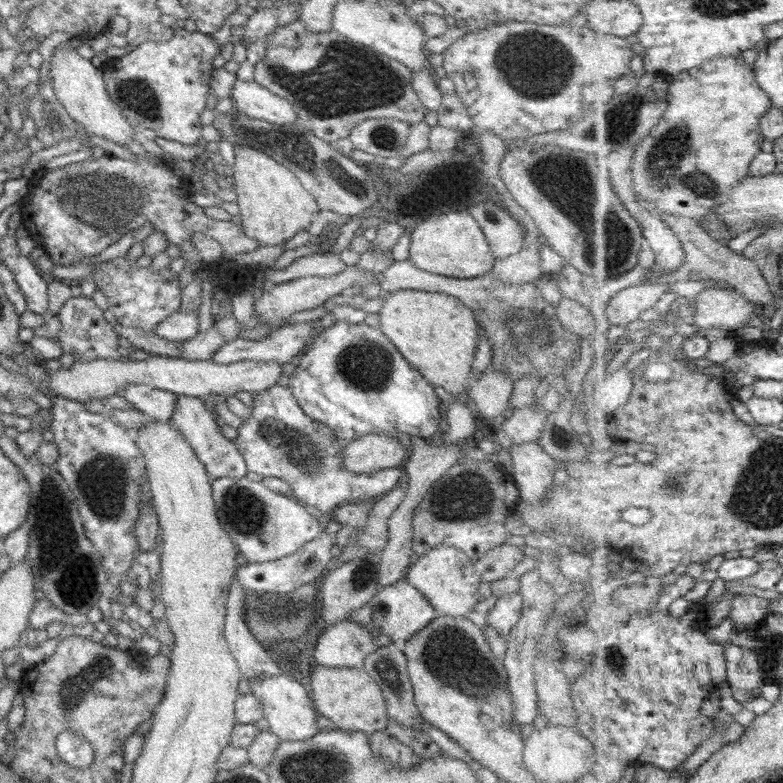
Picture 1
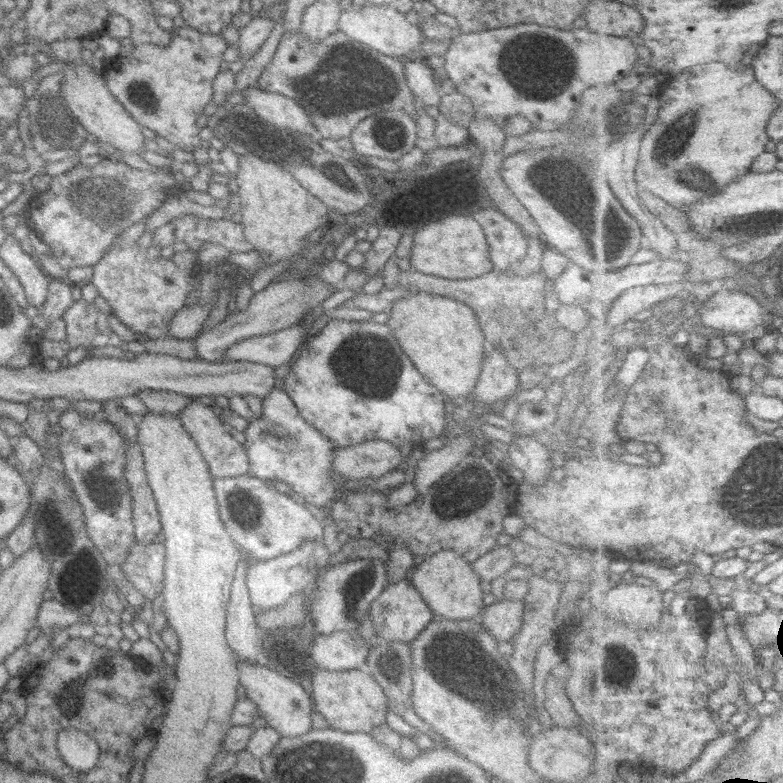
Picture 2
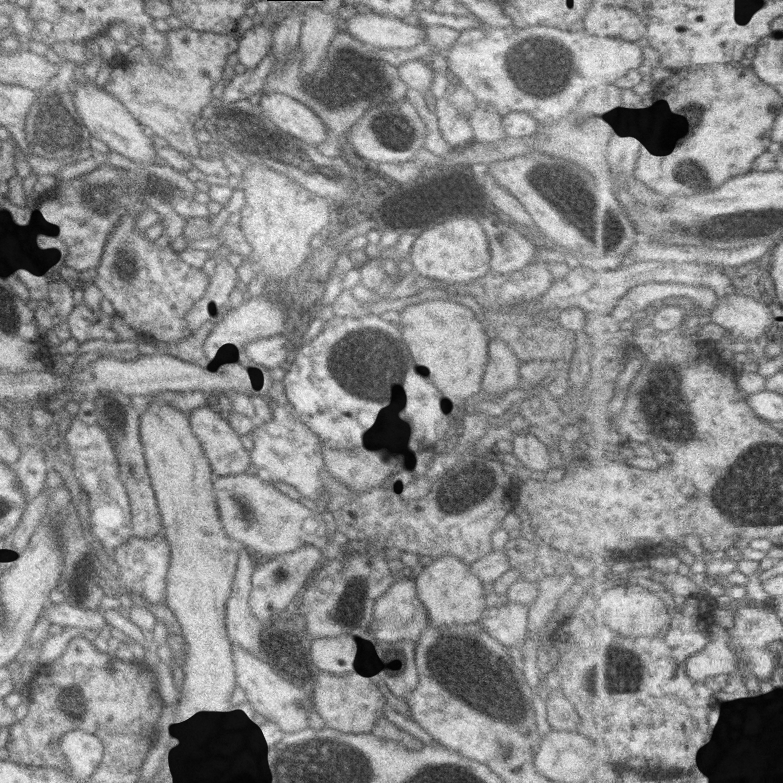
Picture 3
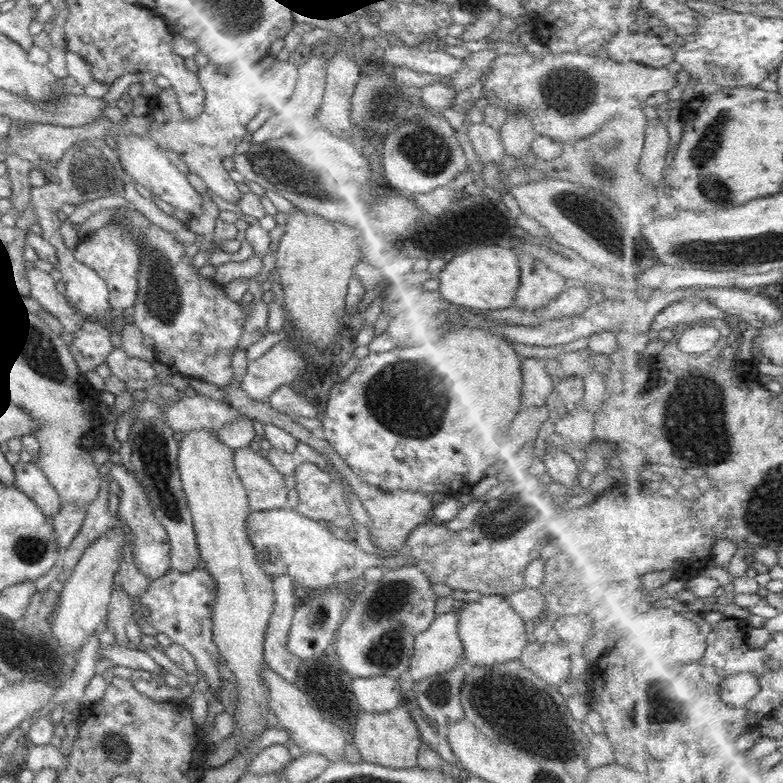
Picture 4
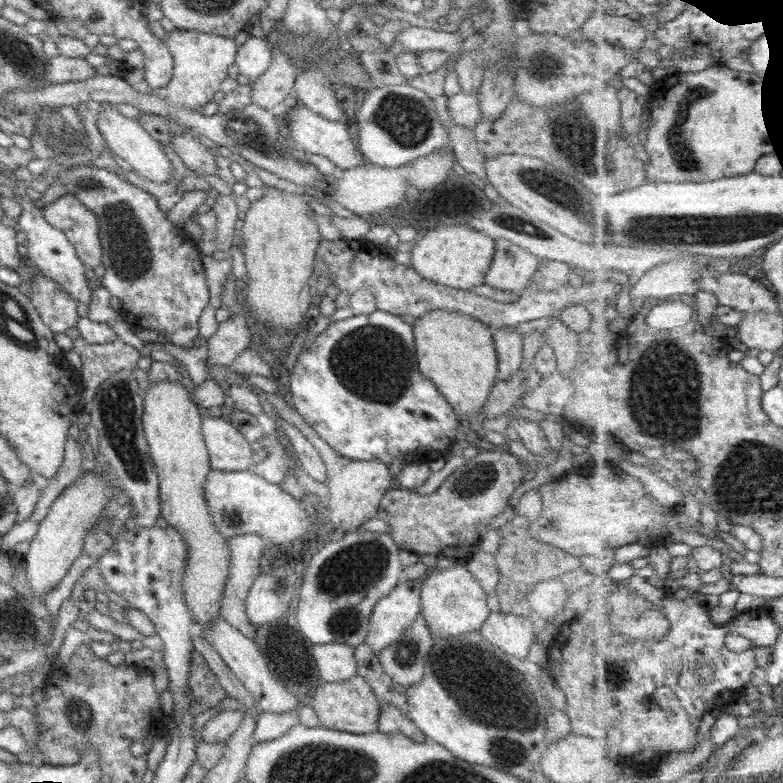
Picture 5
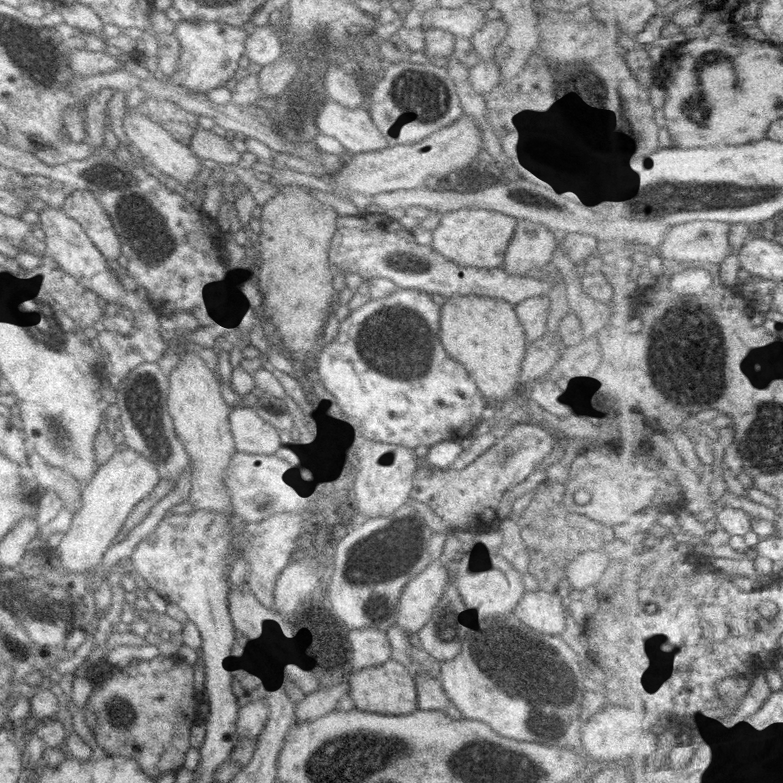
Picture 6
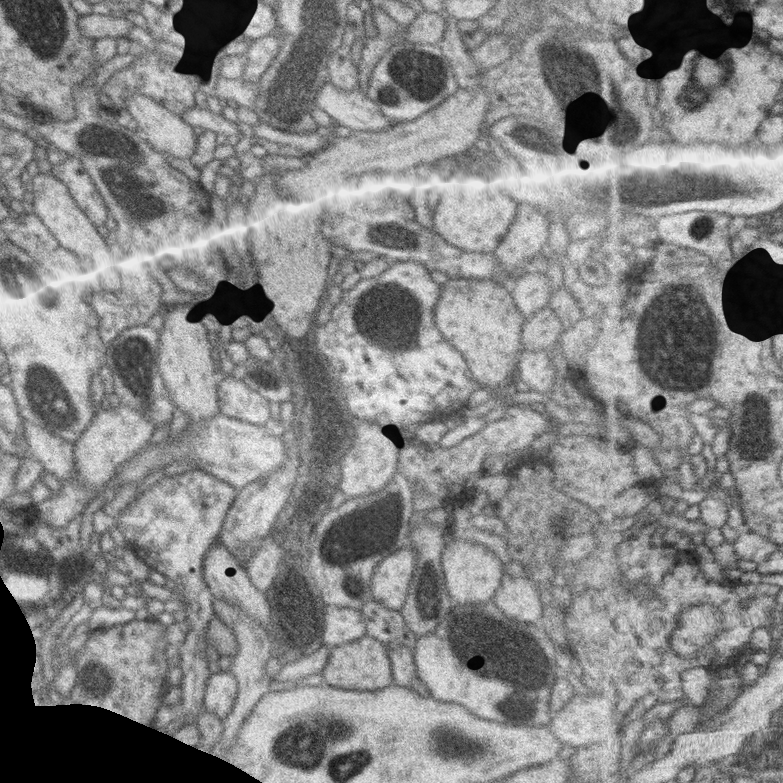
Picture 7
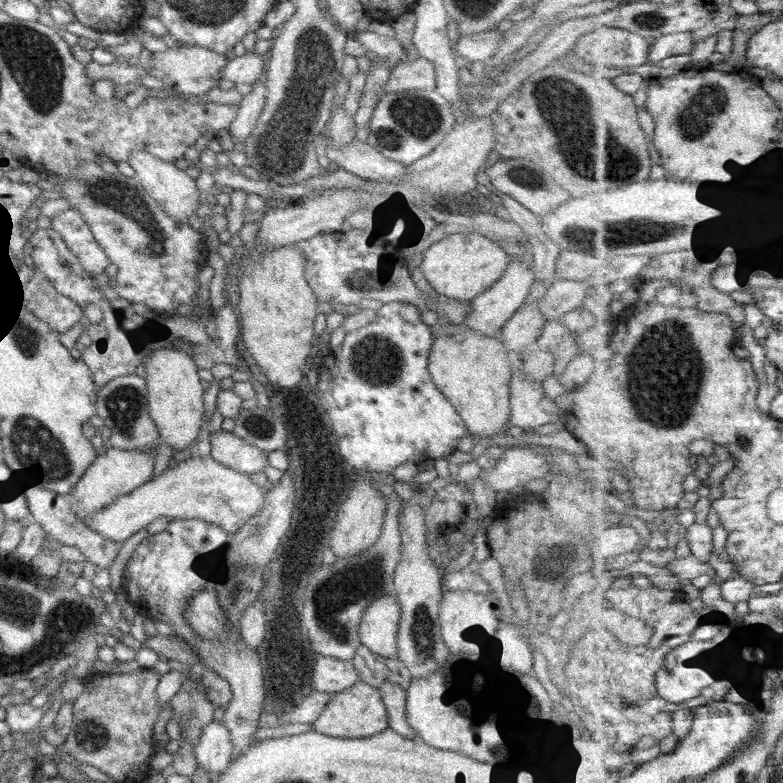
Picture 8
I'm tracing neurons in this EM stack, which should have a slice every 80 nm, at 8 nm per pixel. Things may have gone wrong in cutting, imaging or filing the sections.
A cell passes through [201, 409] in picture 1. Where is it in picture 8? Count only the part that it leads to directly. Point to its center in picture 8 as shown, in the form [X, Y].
[225, 449]

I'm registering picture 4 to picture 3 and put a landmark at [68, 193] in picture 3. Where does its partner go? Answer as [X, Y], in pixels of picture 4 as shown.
[102, 232]

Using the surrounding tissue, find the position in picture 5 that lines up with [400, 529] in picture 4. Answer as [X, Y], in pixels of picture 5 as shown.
[362, 494]

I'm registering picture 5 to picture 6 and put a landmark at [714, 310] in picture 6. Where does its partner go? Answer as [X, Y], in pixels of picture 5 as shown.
[693, 343]

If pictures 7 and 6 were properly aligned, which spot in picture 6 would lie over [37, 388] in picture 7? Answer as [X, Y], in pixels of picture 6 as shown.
[50, 432]

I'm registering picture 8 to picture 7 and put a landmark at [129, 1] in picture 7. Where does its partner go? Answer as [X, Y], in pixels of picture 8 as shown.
[123, 47]

